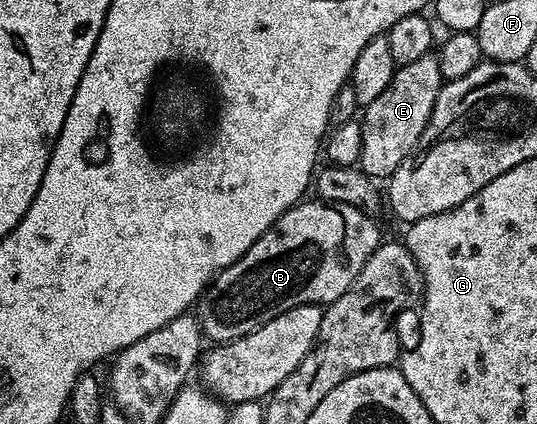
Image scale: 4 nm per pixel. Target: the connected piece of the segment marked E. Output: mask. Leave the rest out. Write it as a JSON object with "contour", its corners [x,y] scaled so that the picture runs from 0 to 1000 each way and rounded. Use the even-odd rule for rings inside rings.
{"contour":[[[806,123],[788,127],[764,153],[739,160],[719,215],[676,255],[670,276],[674,361],[667,387],[672,403],[704,427],[728,420],[784,328],[825,198],[818,132]]]}

